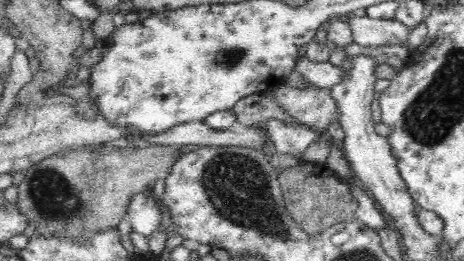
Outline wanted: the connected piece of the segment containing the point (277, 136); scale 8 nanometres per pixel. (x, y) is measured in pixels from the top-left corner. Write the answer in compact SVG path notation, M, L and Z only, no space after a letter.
M269 118L265 122L266 129L278 152L300 158L306 148L317 140L317 131L308 126L290 125L290 123L284 123L284 121L274 118Z

